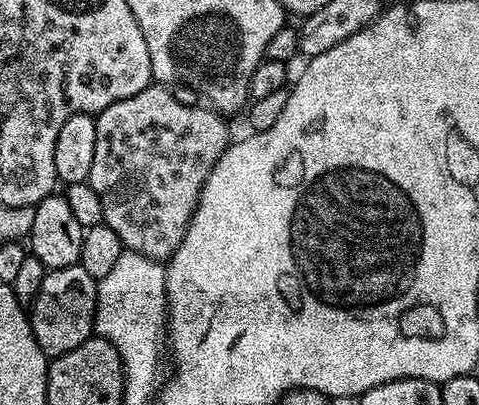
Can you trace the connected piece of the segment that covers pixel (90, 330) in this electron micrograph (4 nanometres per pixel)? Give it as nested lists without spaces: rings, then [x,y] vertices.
[[[74,265],[46,270],[43,285],[39,285],[39,293],[33,298],[29,315],[29,324],[33,326],[39,349],[43,349],[46,357],[56,357],[71,353],[71,349],[79,349],[79,345],[83,345],[83,341],[94,334],[96,308],[97,280],[87,273],[87,269]]]

